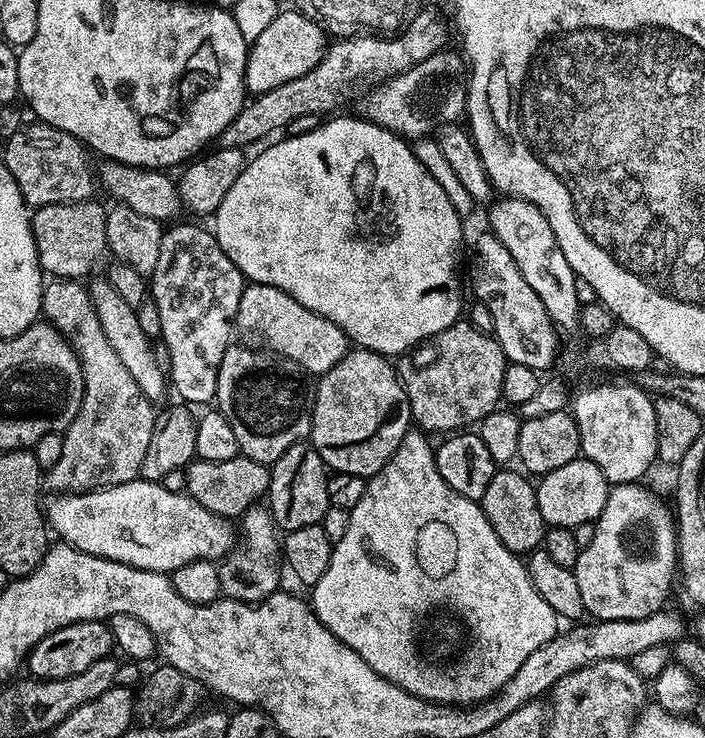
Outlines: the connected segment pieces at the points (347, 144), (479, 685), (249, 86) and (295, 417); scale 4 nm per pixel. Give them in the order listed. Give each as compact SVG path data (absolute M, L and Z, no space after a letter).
M340 116L325 119L314 130L310 130L306 134L298 134L297 136L285 135L284 140L280 140L277 144L269 143L265 152L260 152L256 157L249 159L245 163L242 174L238 174L238 182L234 182L234 186L230 186L230 190L226 193L226 198L222 198L222 206L218 206L218 210L214 213L214 221L216 220L216 228L214 227L214 235L216 241L222 246L222 250L226 250L226 254L230 258L230 262L234 262L234 266L238 266L238 270L251 283L265 284L266 286L278 286L278 290L282 290L286 294L290 294L290 298L298 298L298 302L302 302L302 306L306 306L306 310L314 310L314 314L322 314L322 318L326 318L330 322L334 322L338 327L347 334L349 341L353 345L365 348L371 352L379 352L380 355L389 358L399 357L401 354L407 353L418 344L423 344L432 336L437 336L442 330L446 330L451 324L457 323L462 316L462 308L460 312L460 247L464 244L464 224L465 221L458 214L458 210L454 210L450 198L446 198L446 190L442 190L442 186L438 186L438 181L434 179L434 174L430 174L430 170L426 170L426 166L422 166L422 162L418 162L418 158L414 158L412 153L412 145L403 136L397 136L395 132L386 130L382 126L373 124L370 120L357 118L352 116Z
M409 430L406 438L402 438L402 446L398 446L394 458L390 458L390 462L382 466L378 475L368 480L368 489L366 494L362 494L362 502L358 502L358 506L349 511L346 534L342 534L342 538L335 541L330 566L326 566L326 574L322 574L322 578L318 578L318 582L311 585L310 607L316 617L328 627L330 634L350 646L350 650L357 652L366 662L366 666L370 666L370 670L374 670L394 686L423 700L432 700L435 704L475 706L491 700L497 692L502 691L510 682L510 678L518 674L522 662L526 662L526 658L530 658L530 654L534 654L538 646L550 642L550 638L556 636L558 617L550 602L546 602L546 598L538 594L525 561L517 553L502 546L502 538L494 534L494 526L490 526L479 503L446 486L446 478L438 474L433 441L427 439L431 440L423 431Z
M281 10L274 22L270 22L270 26L266 26L266 30L262 30L262 34L251 41L244 71L244 86L252 96L261 96L266 94L266 90L274 90L274 86L283 86L286 82L294 82L294 78L302 78L302 74L314 70L314 66L318 66L324 57L325 29L303 12L291 11Z
M233 343L222 354L214 404L234 429L241 453L254 458L254 462L271 466L290 446L309 439L316 384L294 361L263 347L244 344Z

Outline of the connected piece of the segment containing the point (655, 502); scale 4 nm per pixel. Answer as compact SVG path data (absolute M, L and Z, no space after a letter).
M643 483L618 484L608 489L606 506L594 522L592 537L581 547L575 566L578 590L582 594L585 613L596 620L625 620L646 618L661 611L672 588L672 575L678 572L676 551L676 521L671 507L668 508Z

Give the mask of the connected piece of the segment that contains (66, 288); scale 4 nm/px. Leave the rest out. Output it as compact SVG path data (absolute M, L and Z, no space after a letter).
M53 279L45 283L40 303L43 319L59 330L79 356L84 379L82 406L74 422L62 433L62 455L46 472L47 487L49 484L56 494L93 492L96 488L109 488L137 479L158 419L158 412L152 409L155 408L153 401L138 390L138 382L134 382L130 370L126 370L118 354L114 354L114 346L106 342L91 291L82 285L80 280Z

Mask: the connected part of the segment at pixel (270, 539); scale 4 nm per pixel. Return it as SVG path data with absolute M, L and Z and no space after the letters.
M263 503L253 504L244 511L238 520L238 539L231 552L219 561L220 591L229 600L237 600L243 604L261 604L266 598L273 596L281 587L280 568L282 572L282 532L277 528L272 511Z

